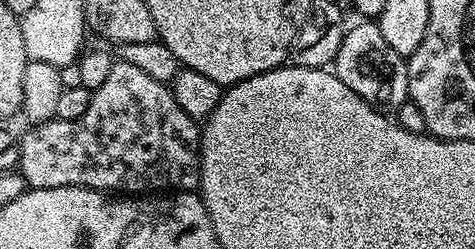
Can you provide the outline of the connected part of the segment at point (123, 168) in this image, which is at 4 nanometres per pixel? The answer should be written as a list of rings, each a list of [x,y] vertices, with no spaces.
[[[118,61],[112,67],[108,79],[100,83],[100,87],[90,94],[88,111],[80,115],[80,119],[55,119],[43,121],[29,126],[26,134],[21,134],[18,142],[18,167],[17,172],[22,174],[30,189],[63,189],[76,187],[77,189],[97,189],[99,191],[113,191],[118,195],[154,195],[159,191],[194,191],[200,185],[200,129],[195,118],[190,117],[176,103],[173,88],[169,84],[152,79],[152,75],[144,75],[140,67],[132,67],[132,63]]]

